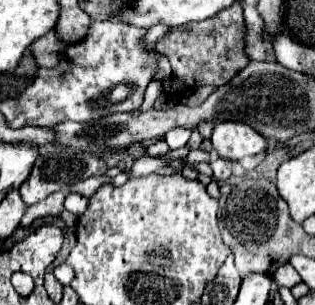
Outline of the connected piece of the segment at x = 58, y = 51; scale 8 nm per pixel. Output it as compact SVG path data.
M53 28L43 38L35 40L31 44L31 52L33 52L33 56L35 56L39 66L43 66L43 68L55 68L61 62L61 58L63 58L65 44L59 42L59 36L57 36L57 32Z

